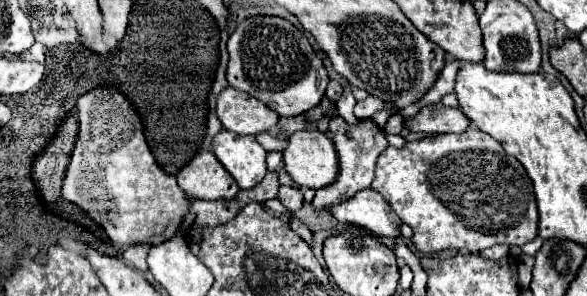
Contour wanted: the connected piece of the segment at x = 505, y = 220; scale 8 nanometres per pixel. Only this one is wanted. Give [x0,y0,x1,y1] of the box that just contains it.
[372,126,538,256]

